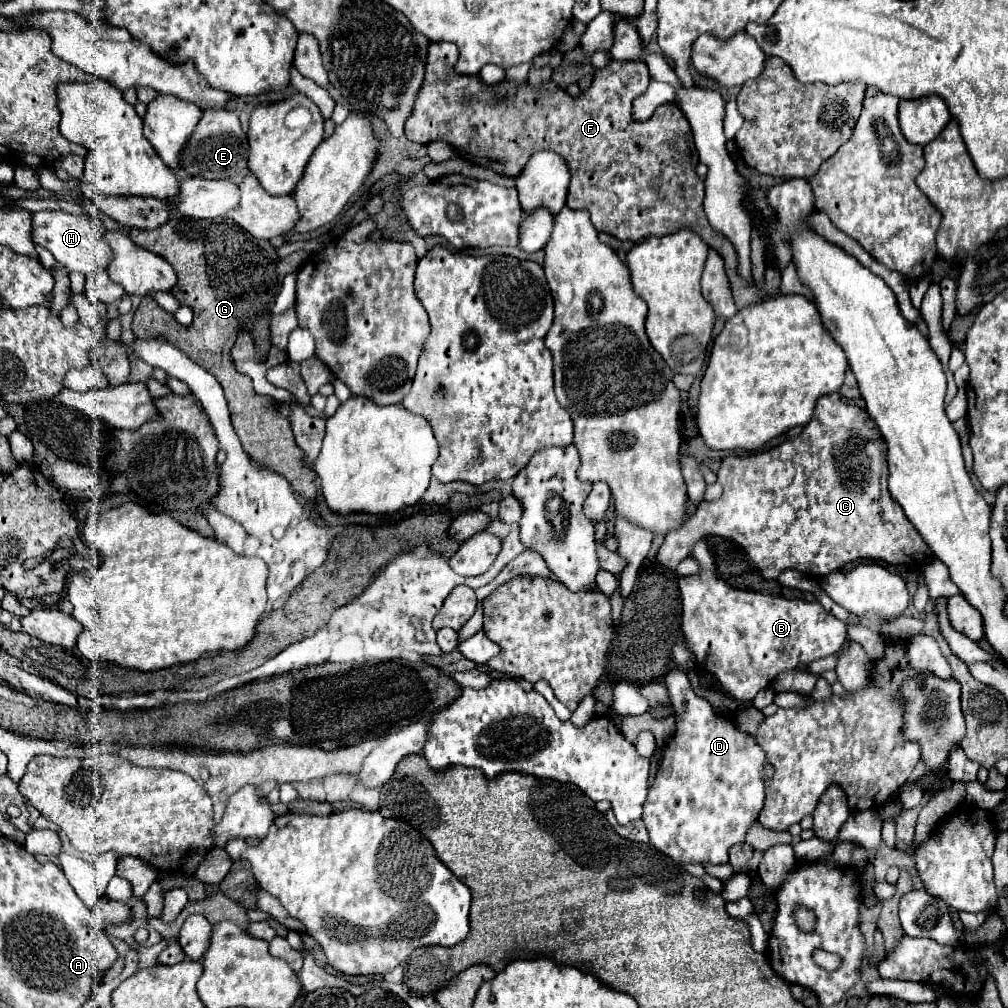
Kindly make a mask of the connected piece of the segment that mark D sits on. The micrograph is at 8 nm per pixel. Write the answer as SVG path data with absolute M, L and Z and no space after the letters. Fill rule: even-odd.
M679 668L669 670L663 682L671 694L673 708L677 714L677 732L667 744L659 772L653 780L653 786L649 788L643 822L647 826L651 844L669 858L677 862L695 862L695 864L703 862L727 864L729 862L727 850L733 844L745 842L749 826L757 820L763 808L765 800L763 778L771 774L771 766L767 764L767 760L763 760L765 758L763 750L759 748L759 744L751 734L739 732L731 718L717 716L711 704L693 692L689 678L683 670Z

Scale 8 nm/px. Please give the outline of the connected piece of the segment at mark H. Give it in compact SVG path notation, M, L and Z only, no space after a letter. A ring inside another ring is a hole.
M43 210L33 214L33 230L31 230L33 242L45 246L55 256L57 262L63 262L69 268L69 272L89 274L95 268L107 268L111 264L113 250L103 238L103 234L107 234L105 226L91 216L69 214L63 210Z

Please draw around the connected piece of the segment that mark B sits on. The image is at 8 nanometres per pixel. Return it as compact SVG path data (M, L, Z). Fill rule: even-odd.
M699 540L693 548L693 558L701 564L701 574L699 576L687 576L687 578L677 578L679 592L681 592L681 606L683 606L683 618L681 618L681 628L685 634L685 640L689 648L695 652L695 658L699 664L705 666L707 672L711 672L723 690L731 694L735 700L749 702L755 698L755 694L777 678L777 674L793 668L805 668L811 660L831 656L839 650L843 640L847 640L847 630L841 620L831 616L829 612L823 610L823 606L813 600L787 600L781 596L773 594L761 594L753 590L737 590L723 582L717 576L713 556L709 552L709 546L705 540Z

